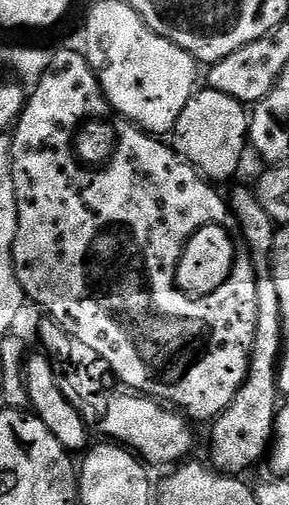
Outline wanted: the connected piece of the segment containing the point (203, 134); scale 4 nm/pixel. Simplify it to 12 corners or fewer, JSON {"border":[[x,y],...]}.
{"border":[[209,87],[184,103],[173,148],[219,183],[248,153],[247,106]]}

